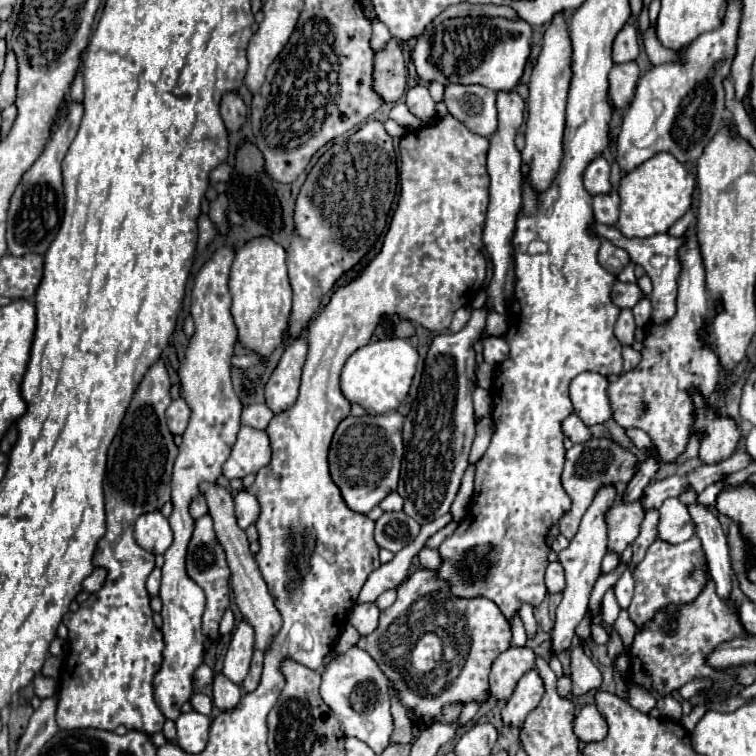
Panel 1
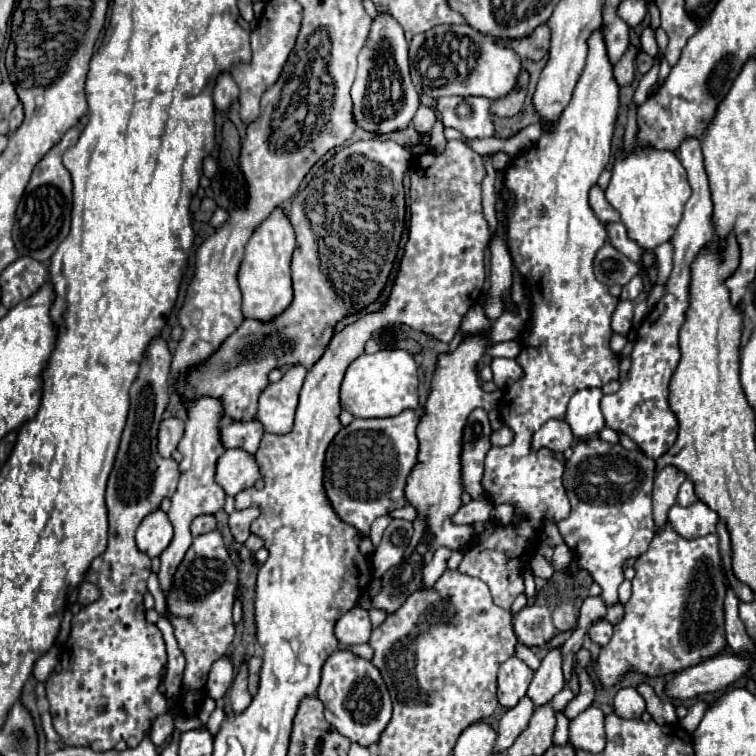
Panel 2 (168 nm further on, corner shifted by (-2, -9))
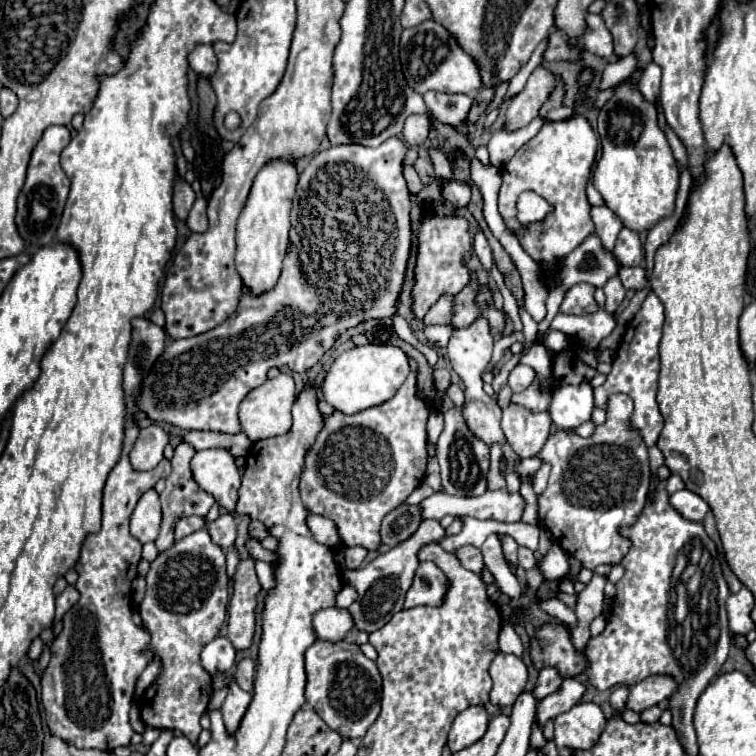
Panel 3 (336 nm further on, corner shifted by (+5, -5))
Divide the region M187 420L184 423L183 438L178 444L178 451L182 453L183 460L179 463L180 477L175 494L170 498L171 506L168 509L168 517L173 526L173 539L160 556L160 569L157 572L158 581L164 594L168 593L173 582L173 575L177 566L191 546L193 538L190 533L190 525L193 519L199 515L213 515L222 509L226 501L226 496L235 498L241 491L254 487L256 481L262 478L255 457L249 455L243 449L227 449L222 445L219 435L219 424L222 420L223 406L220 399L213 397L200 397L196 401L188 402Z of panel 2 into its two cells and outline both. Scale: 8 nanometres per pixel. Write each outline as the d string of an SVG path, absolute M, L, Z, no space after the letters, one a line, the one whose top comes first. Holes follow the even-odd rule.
M200 397L200 399L196 399L196 401L188 402L187 411L183 438L181 438L178 444L178 451L183 455L183 460L179 463L180 477L177 490L175 490L175 494L170 498L171 506L168 509L168 517L172 523L174 535L169 546L164 549L160 556L160 569L157 572L158 581L164 594L168 593L170 590L177 566L181 564L187 549L189 549L191 542L193 542L194 537L192 537L190 533L190 525L193 519L196 519L199 515L213 515L217 513L219 509L222 509L226 501L225 491L215 482L215 470L219 456L226 451L219 435L219 424L224 416L222 403L220 399L214 399L213 397Z
M227 449L219 456L215 482L226 496L235 498L241 491L254 487L261 478L255 457L243 449Z

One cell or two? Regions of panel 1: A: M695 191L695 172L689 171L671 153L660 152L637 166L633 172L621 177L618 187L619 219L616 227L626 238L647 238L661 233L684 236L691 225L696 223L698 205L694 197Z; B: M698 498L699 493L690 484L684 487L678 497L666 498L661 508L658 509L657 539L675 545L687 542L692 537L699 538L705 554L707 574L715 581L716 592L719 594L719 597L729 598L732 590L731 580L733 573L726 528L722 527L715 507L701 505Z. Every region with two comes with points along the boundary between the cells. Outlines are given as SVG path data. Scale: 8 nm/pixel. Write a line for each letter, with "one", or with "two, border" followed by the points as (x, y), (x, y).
A: two, border (694, 199), (685, 212), (667, 230), (668, 232)
B: two, border (678, 496), (678, 499), (685, 506), (690, 516), (694, 528), (694, 536)

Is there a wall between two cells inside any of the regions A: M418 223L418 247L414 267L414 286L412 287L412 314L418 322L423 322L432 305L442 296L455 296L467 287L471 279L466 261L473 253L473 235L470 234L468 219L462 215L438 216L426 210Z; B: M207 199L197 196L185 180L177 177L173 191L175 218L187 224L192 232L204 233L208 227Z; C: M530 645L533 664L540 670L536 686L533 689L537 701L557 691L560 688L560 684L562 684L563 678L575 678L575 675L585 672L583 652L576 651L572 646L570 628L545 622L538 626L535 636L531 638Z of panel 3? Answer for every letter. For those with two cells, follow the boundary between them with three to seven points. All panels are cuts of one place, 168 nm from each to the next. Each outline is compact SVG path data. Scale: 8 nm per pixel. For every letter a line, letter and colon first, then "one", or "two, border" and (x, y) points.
A: one
B: two, border (197, 196), (190, 209), (185, 221)
C: two, border (540, 670), (546, 665), (553, 666), (562, 678)

